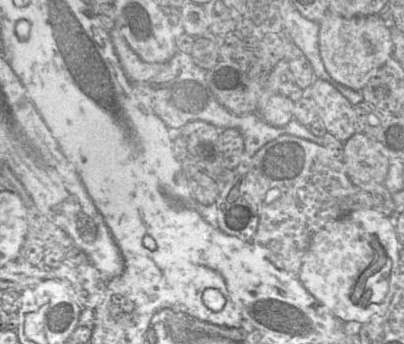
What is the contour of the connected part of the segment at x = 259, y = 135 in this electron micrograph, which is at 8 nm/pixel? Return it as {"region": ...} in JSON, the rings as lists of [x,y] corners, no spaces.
{"region":[[[114,28],[110,31],[110,35],[118,59],[136,91],[136,97],[168,128],[182,128],[189,122],[201,120],[214,125],[219,130],[234,128],[242,134],[244,151],[239,166],[232,171],[243,175],[255,153],[282,135],[299,137],[323,146],[322,137],[313,135],[308,126],[302,125],[294,118],[284,127],[275,127],[265,122],[259,114],[238,116],[230,112],[216,100],[207,82],[206,71],[193,61],[190,54],[177,51],[167,62],[146,63],[130,49],[118,29]]]}

